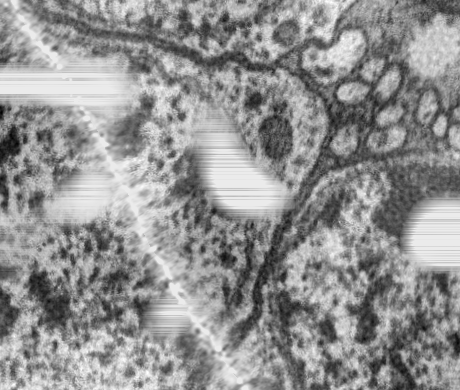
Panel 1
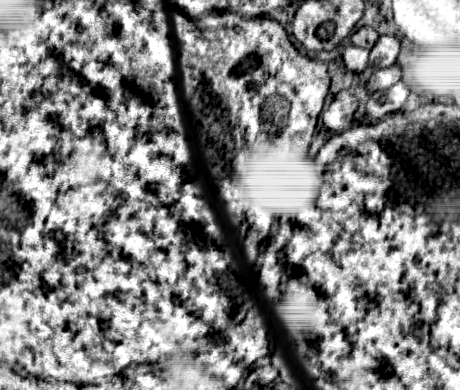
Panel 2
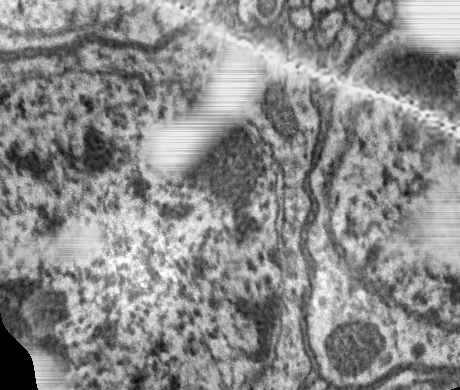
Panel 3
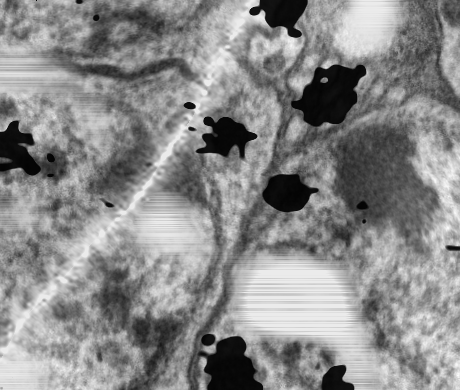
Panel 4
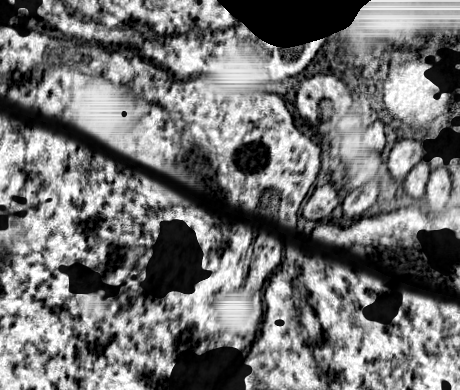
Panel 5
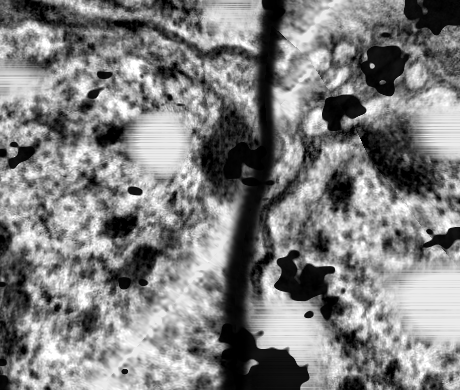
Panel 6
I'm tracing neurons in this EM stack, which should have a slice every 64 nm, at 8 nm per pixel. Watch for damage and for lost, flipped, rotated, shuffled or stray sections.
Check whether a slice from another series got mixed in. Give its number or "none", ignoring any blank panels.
none

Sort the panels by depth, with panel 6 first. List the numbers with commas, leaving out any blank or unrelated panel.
6, 5, 3, 2, 4, 1

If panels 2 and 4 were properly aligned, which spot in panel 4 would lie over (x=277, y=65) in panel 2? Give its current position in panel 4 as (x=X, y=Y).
(x=231, y=96)

